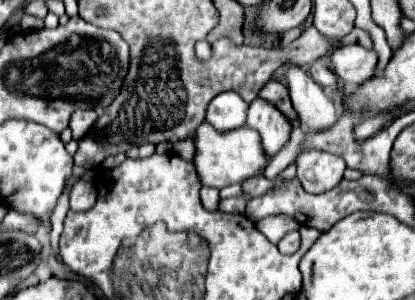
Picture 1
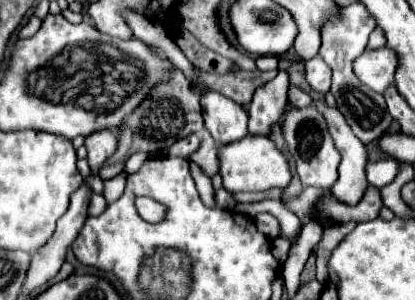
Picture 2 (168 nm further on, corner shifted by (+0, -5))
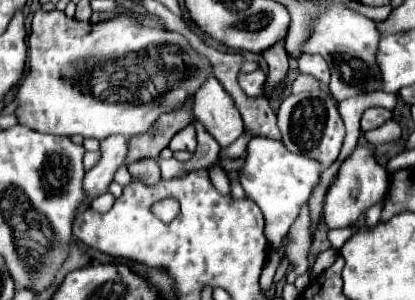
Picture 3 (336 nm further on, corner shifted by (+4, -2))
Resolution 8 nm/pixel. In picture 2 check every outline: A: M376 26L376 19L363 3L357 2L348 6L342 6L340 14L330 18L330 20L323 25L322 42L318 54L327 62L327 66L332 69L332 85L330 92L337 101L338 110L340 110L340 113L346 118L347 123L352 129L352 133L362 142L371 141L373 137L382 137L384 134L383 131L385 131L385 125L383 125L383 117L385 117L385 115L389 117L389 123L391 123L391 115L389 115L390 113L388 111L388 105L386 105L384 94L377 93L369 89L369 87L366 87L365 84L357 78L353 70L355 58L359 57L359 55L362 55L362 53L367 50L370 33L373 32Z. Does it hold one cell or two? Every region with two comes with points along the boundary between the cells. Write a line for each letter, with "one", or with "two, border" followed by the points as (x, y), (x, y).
A: one

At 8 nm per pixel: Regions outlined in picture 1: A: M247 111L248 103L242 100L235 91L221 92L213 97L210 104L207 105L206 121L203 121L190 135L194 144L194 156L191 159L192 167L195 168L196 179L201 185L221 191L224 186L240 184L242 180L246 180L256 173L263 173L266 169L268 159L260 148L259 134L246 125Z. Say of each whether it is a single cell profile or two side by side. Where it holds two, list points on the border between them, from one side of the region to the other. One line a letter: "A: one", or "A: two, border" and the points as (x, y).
A: two, border (206, 121), (221, 131), (245, 125)

